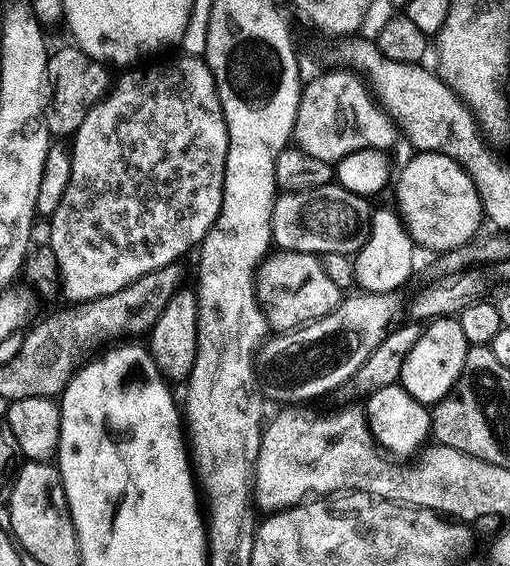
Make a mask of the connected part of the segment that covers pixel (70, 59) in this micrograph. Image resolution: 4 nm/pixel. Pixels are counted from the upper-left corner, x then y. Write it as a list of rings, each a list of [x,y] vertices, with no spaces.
[[[60,49],[51,54],[48,75],[52,78],[52,98],[48,100],[48,131],[57,138],[71,138],[82,127],[86,115],[103,101],[110,89],[109,70],[79,49]]]

